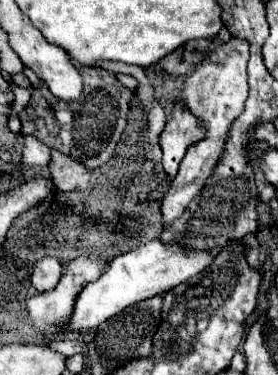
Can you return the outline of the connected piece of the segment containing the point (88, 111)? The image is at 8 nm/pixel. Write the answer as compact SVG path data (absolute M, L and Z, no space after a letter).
M72 60L72 64L82 72L84 88L82 96L78 100L56 100L54 94L46 88L46 84L40 80L38 88L32 92L32 98L28 106L20 112L22 122L22 136L36 136L40 142L48 144L50 148L60 150L62 154L70 154L72 158L80 160L88 170L100 168L104 162L108 162L114 154L114 148L126 128L128 112L130 112L130 98L132 92L124 88L116 76L108 70L84 66Z

